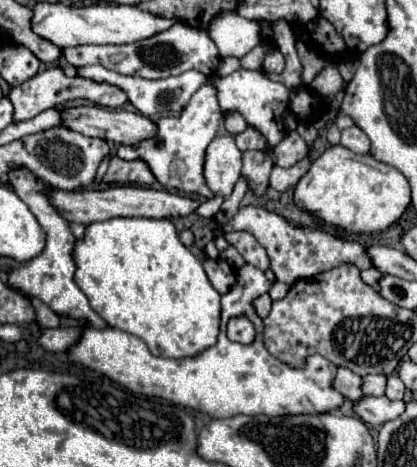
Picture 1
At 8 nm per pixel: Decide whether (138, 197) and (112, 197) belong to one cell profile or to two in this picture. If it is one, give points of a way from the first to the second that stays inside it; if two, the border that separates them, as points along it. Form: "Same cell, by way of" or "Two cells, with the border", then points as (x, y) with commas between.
Same cell, by way of (125, 200)

